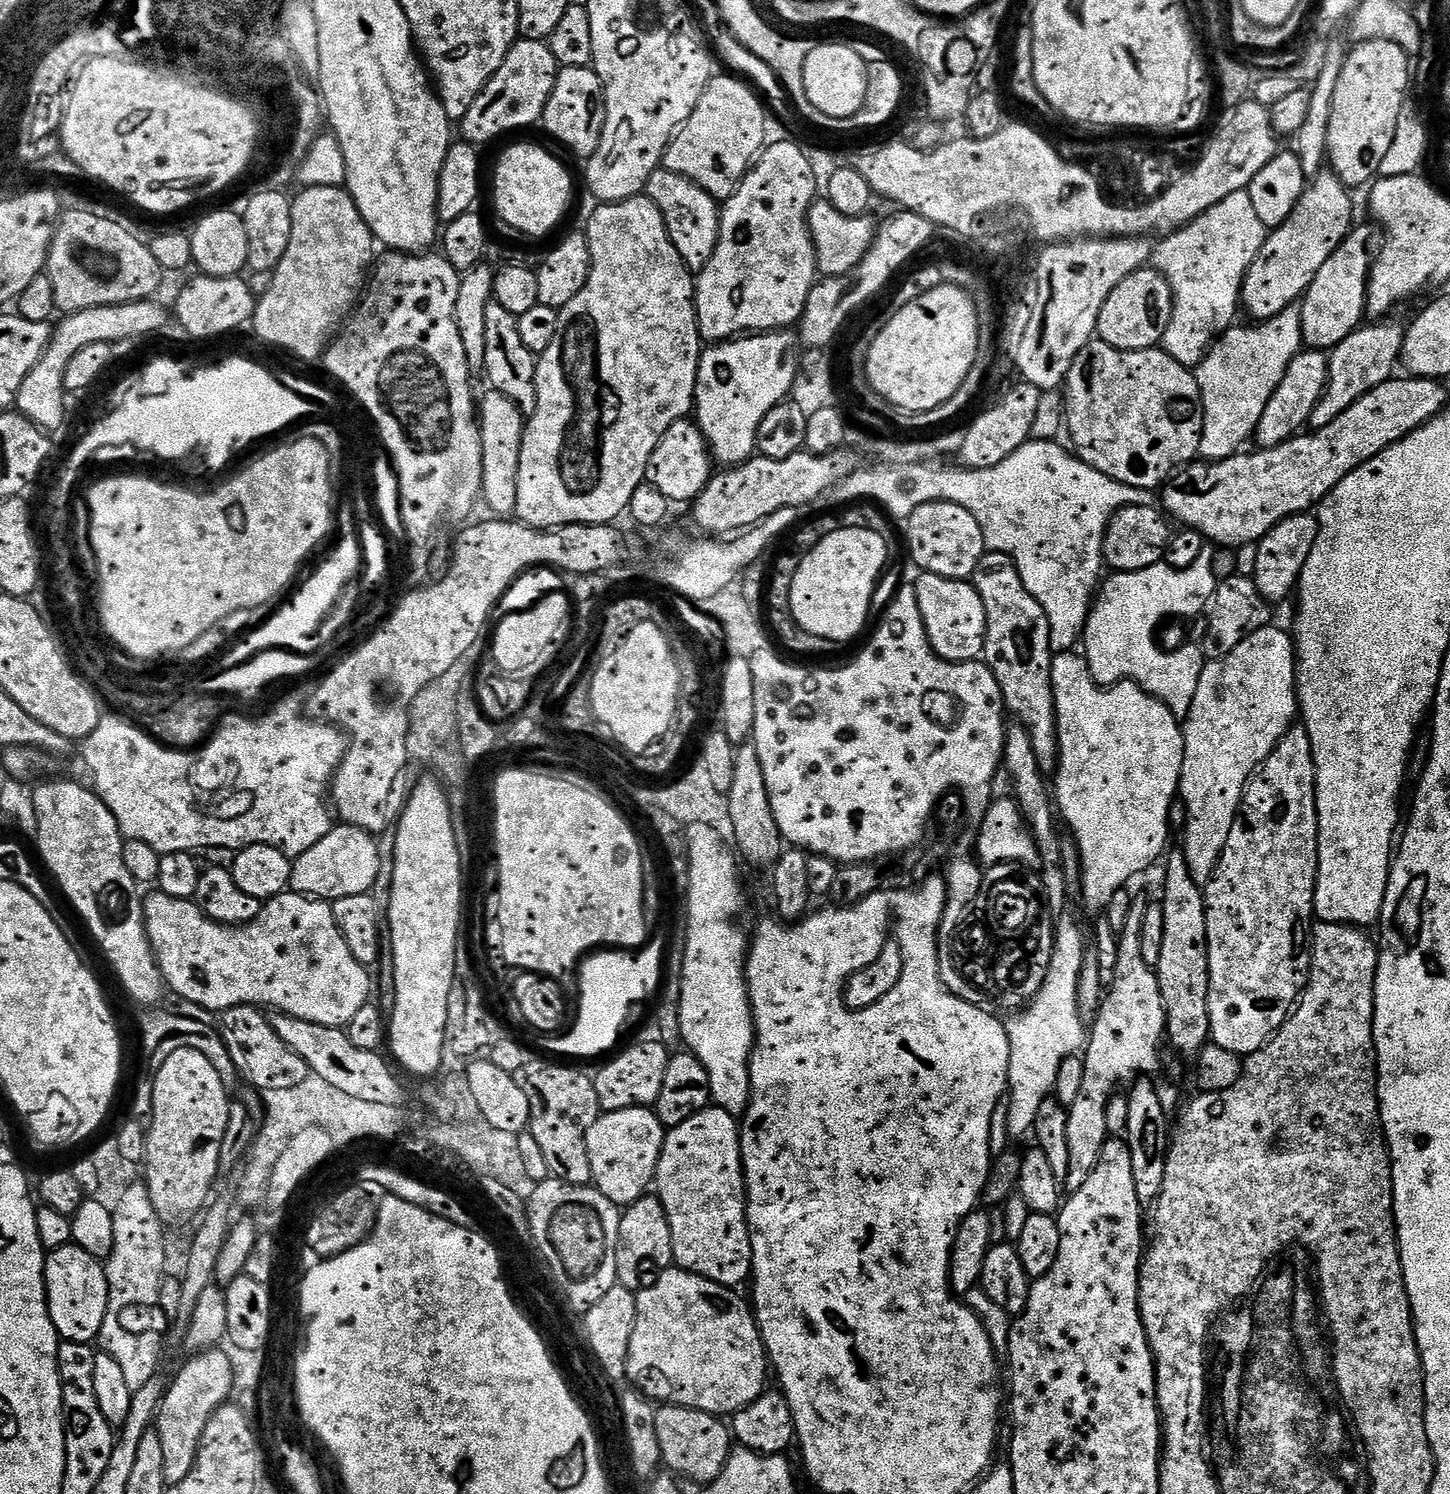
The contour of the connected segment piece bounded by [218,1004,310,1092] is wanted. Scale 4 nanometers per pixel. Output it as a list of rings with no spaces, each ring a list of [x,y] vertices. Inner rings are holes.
[[[243,1004],[227,1008],[219,1013],[219,1031],[224,1038],[224,1044],[230,1050],[230,1058],[236,1064],[237,1073],[245,1076],[260,1092],[268,1090],[283,1090],[298,1086],[310,1075],[306,1062],[278,1038],[271,1019],[257,1005]]]

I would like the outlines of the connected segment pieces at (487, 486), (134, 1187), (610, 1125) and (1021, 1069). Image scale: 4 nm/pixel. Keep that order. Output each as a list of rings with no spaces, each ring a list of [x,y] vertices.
[[[491,390],[485,392],[485,396],[481,395],[478,400],[478,419],[482,438],[482,486],[484,487],[482,500],[492,508],[496,518],[508,518],[515,513],[518,502],[518,458],[526,417],[520,407],[510,402],[510,398],[506,398],[502,393]]]
[[[132,1184],[112,1208],[114,1218],[114,1250],[104,1264],[108,1283],[108,1309],[98,1337],[99,1347],[124,1371],[126,1383],[134,1393],[155,1378],[160,1369],[160,1336],[156,1332],[131,1332],[124,1325],[127,1308],[153,1308],[160,1303],[160,1287],[166,1275],[164,1269],[164,1232],[166,1226],[150,1202],[148,1185]]]
[[[651,1107],[605,1112],[586,1134],[592,1184],[610,1202],[627,1206],[640,1200],[653,1187],[666,1129]]]
[[[1066,914],[1059,917],[1056,926],[1056,944],[1050,948],[1050,966],[1042,990],[1031,997],[1028,1009],[1021,1016],[1007,1021],[1010,1038],[1010,1070],[1008,1090],[1010,1110],[1008,1135],[1029,1135],[1038,1118],[1038,1106],[1053,1095],[1059,1067],[1071,1056],[1077,1055],[1086,1044],[1086,1022],[1078,1010],[1078,982],[1084,965],[1084,936],[1080,928]]]

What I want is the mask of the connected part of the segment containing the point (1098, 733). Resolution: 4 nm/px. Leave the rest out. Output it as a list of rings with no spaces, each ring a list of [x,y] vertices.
[[[1079,651],[1057,652],[1052,657],[1052,689],[1056,695],[1056,733],[1060,743],[1060,764],[1054,773],[1054,804],[1059,815],[1068,823],[1072,831],[1071,839],[1080,853],[1080,883],[1078,891],[1084,895],[1084,904],[1093,914],[1107,908],[1114,894],[1122,887],[1131,885],[1131,880],[1139,872],[1144,872],[1156,859],[1165,855],[1168,844],[1168,832],[1170,833],[1170,821],[1168,815],[1172,805],[1177,803],[1180,790],[1180,775],[1182,774],[1182,762],[1184,761],[1184,729],[1181,721],[1158,698],[1154,698],[1149,692],[1143,692],[1133,680],[1122,680],[1111,686],[1101,686],[1092,679],[1090,666],[1087,659]]]

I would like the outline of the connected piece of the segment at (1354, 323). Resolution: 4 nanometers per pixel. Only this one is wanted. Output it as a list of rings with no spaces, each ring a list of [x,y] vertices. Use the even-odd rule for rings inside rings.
[[[1353,227],[1348,237],[1326,258],[1322,270],[1310,282],[1302,297],[1302,332],[1304,343],[1312,350],[1331,350],[1337,348],[1350,334],[1361,327],[1366,320],[1368,307],[1368,277],[1374,263],[1376,236],[1368,228]]]

